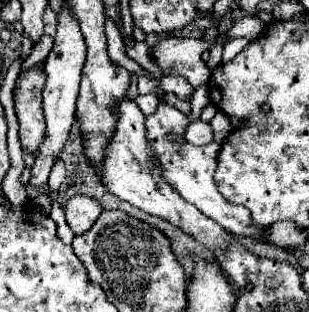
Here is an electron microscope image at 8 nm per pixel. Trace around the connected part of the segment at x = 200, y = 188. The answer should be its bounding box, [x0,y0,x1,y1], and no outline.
[145,85,265,240]

